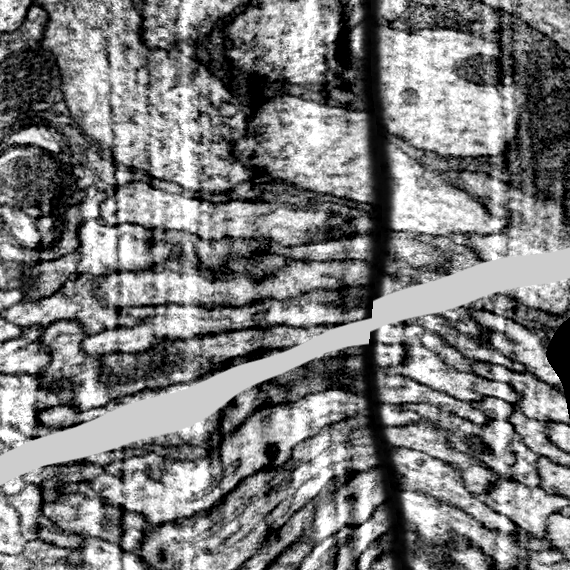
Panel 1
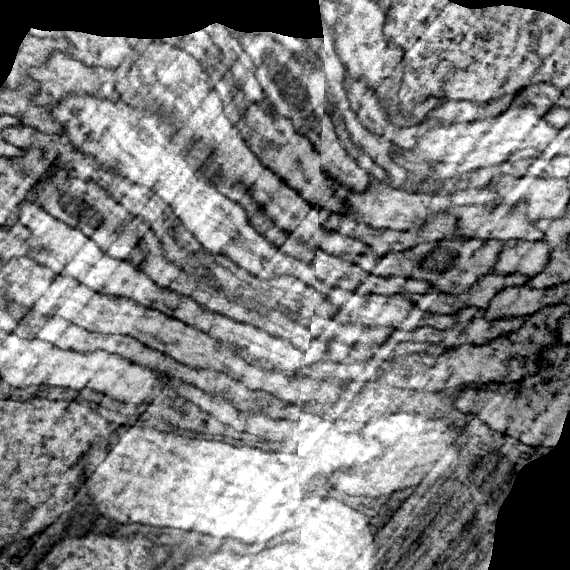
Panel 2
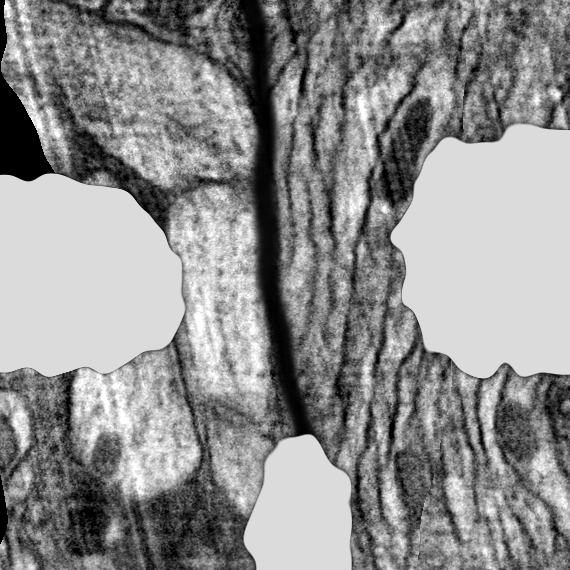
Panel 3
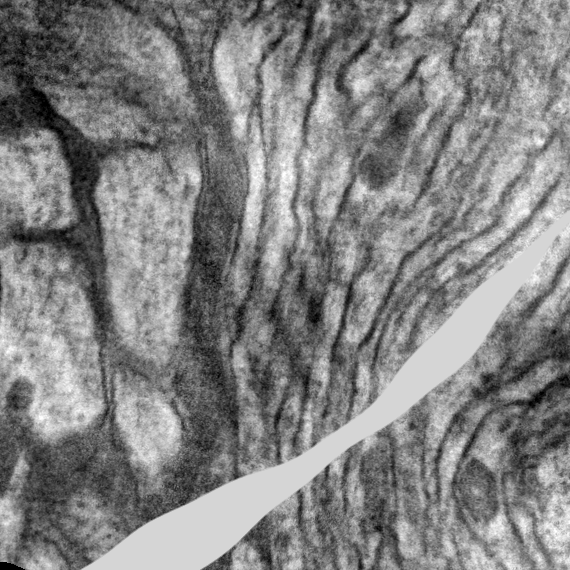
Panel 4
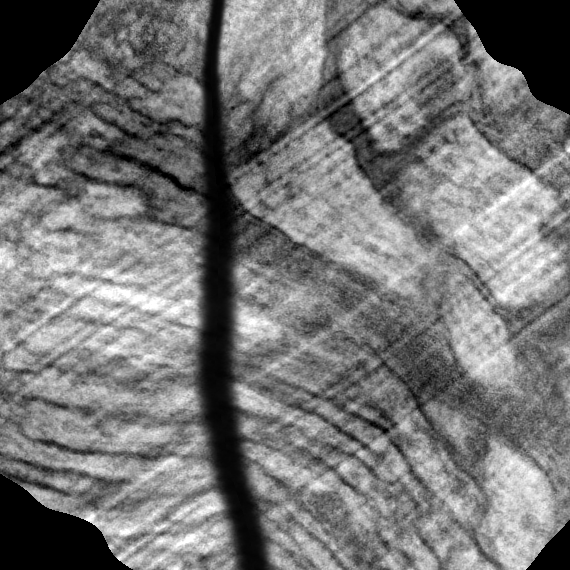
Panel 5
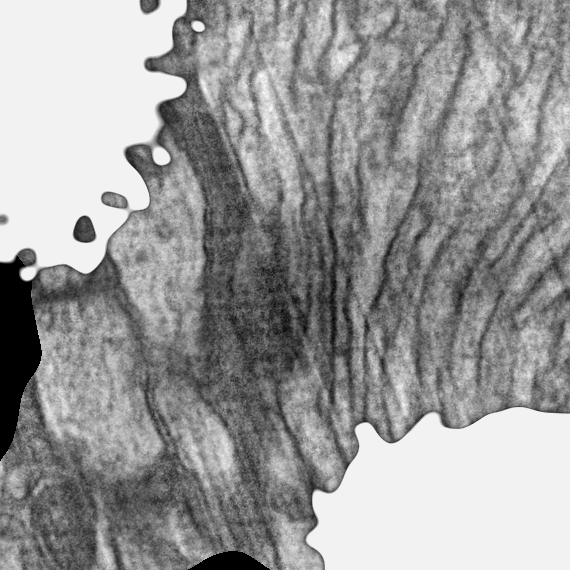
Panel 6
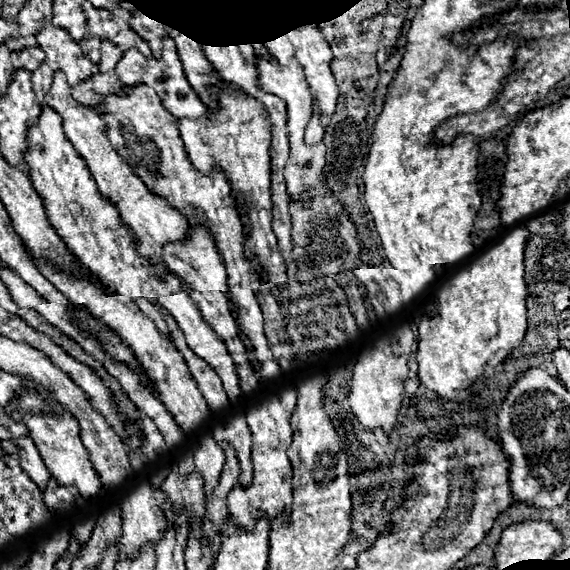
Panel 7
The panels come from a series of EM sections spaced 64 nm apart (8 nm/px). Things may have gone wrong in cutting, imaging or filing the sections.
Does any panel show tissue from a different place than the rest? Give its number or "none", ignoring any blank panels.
none

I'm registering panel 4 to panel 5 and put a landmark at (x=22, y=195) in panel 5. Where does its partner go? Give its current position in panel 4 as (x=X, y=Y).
(x=426, y=5)

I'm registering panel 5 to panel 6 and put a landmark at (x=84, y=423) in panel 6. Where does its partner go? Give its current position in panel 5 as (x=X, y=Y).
(x=521, y=222)

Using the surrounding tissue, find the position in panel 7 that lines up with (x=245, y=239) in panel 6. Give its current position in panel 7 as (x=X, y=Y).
(x=342, y=250)

